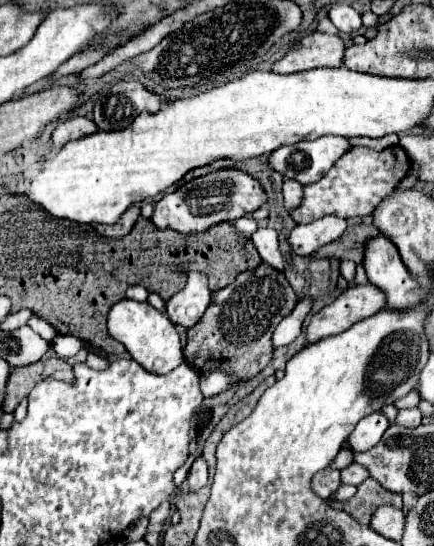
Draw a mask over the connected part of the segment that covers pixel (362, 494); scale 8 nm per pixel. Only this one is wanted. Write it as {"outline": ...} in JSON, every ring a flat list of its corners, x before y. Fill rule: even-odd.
{"outline":[[366,479,364,483,358,485,358,491,356,491,356,495,350,501,340,503,336,499,330,499,328,503,332,507,336,507,336,509,342,509,342,511,350,513,356,521,368,523,370,517,372,517,372,513,374,513,374,509,380,507,380,489,382,487,378,485,378,481]]}

